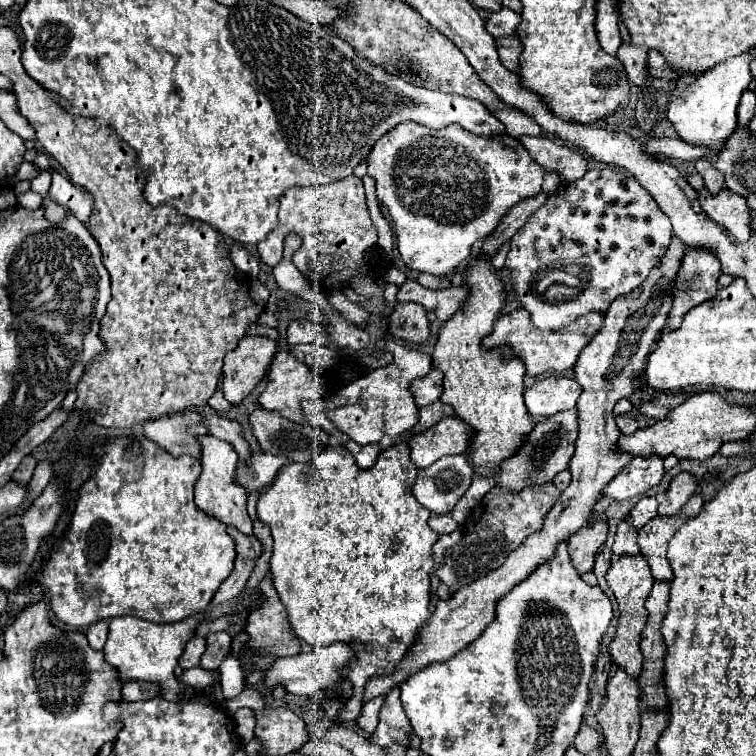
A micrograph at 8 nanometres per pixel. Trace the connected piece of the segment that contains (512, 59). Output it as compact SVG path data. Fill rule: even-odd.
M516 34L496 40L496 50L500 54L500 62L510 72L518 72L518 60L522 56L522 42L516 38Z

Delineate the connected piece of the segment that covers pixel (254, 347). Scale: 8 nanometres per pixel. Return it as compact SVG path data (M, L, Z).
M244 336L238 346L224 356L224 398L240 404L262 380L276 352L276 342L266 336Z

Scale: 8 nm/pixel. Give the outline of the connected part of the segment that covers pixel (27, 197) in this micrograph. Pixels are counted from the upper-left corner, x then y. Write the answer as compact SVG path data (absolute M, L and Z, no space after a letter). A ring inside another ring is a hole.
M31 190L23 194L17 194L17 204L23 207L31 207L28 209L35 210L39 208L40 195L32 192Z

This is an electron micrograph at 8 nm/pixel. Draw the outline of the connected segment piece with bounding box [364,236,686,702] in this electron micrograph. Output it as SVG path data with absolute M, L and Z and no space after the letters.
M672 236L670 248L664 256L660 256L654 270L648 274L648 278L634 288L634 292L626 296L618 296L608 312L602 330L582 348L578 362L574 366L574 380L582 386L582 394L578 398L576 410L578 410L578 440L576 440L576 452L570 460L570 472L572 482L566 488L566 492L560 494L558 502L548 512L548 518L542 524L542 530L530 534L520 548L510 552L506 562L494 570L488 572L484 578L460 588L454 592L448 600L440 600L436 606L436 612L430 616L428 624L422 628L416 644L406 652L404 660L398 664L394 674L390 676L376 676L366 684L364 702L376 696L388 694L388 690L396 684L406 682L406 678L424 666L432 662L444 662L452 658L456 652L460 652L464 646L468 646L472 640L480 636L480 632L494 622L496 616L496 604L502 596L506 596L516 584L526 580L530 572L542 566L542 562L550 562L554 558L554 548L560 542L568 542L568 538L578 532L580 528L588 526L592 522L594 504L602 496L602 488L618 476L618 472L624 468L626 462L630 462L632 456L626 456L626 452L618 452L614 444L618 444L618 432L614 419L614 406L624 396L630 396L634 392L654 392L646 380L644 380L644 364L648 352L654 348L662 328L666 326L670 308L672 308L672 296L674 296L674 280L678 278L678 268L682 262L686 248L684 242Z

